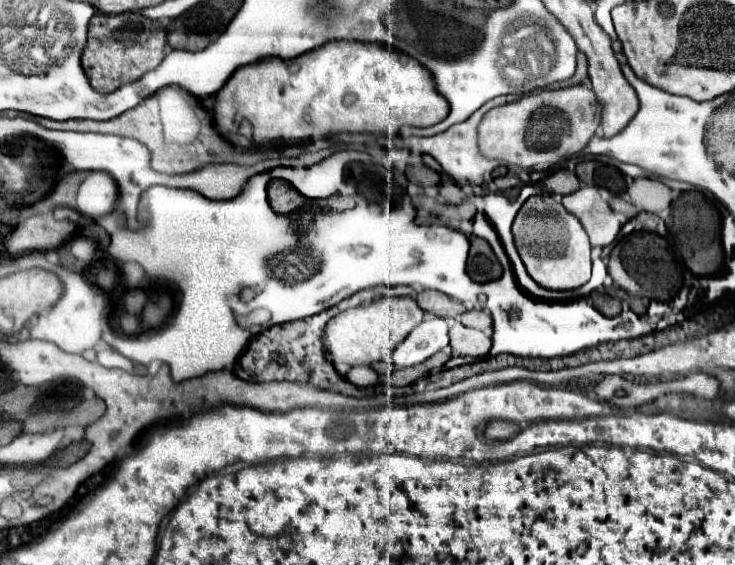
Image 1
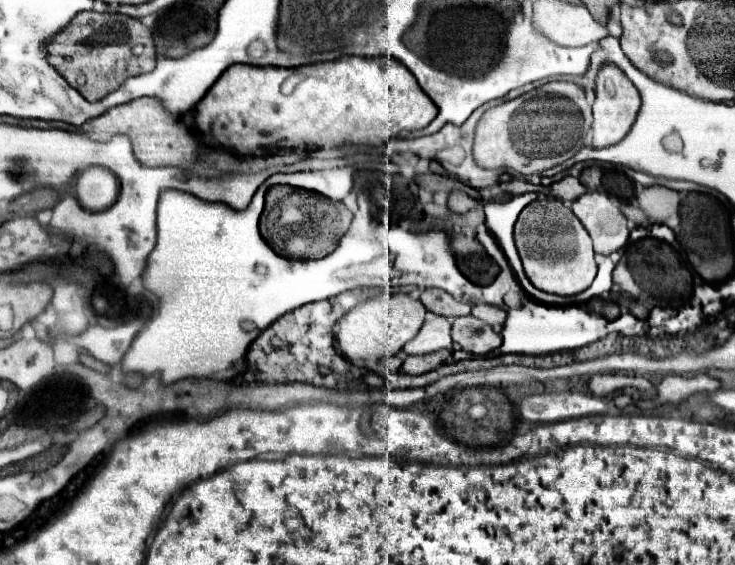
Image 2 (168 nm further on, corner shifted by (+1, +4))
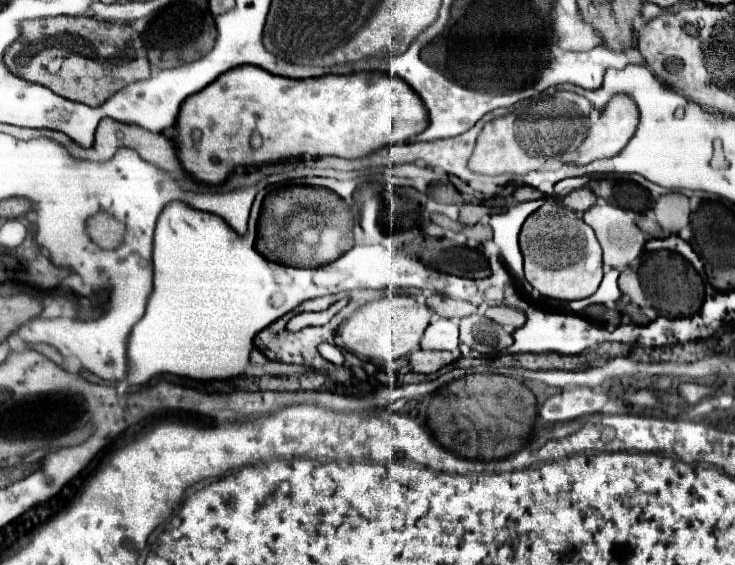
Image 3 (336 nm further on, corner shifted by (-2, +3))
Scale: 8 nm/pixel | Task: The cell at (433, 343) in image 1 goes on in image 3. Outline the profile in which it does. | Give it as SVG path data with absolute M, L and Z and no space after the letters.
M452 319L432 321L420 341L420 347L432 349L432 351L456 351L458 349L458 323Z

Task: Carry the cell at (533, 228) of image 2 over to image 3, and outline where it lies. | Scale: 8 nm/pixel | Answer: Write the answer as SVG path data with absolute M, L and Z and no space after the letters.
M560 201L544 203L532 213L520 231L520 251L524 255L524 275L544 297L558 301L586 299L596 293L602 281L602 251L594 231L582 217Z

